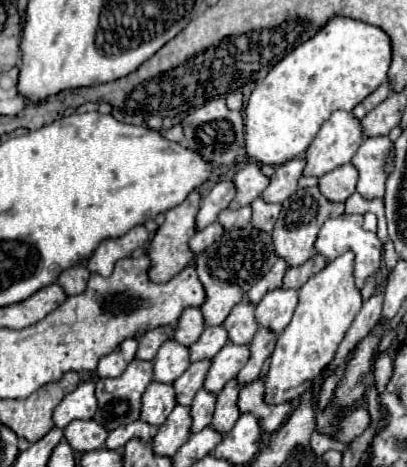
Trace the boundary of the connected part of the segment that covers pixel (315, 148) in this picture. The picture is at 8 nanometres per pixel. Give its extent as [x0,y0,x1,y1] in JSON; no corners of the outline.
[303,109,363,177]

